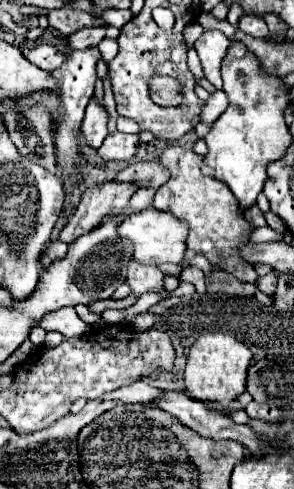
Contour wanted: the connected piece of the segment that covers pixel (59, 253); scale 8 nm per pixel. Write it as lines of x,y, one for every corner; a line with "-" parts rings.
52,241
52,243
42,251
42,255
40,255
40,263
42,263
42,267
48,267
52,261
62,259
64,253
66,253
66,249
68,249
66,243
62,243
62,241

